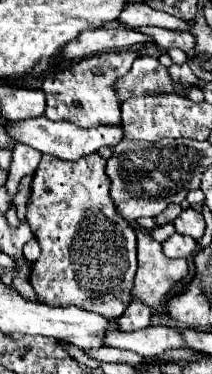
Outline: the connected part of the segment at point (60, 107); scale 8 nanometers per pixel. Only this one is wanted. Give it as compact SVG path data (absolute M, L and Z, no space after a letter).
M120 50L120 52L100 52L90 58L82 58L76 64L70 64L64 70L48 74L42 82L42 90L46 94L46 118L50 120L68 120L78 126L98 126L98 124L118 124L120 122L120 106L118 98L114 98L114 82L122 78L132 62L140 58L136 50Z

